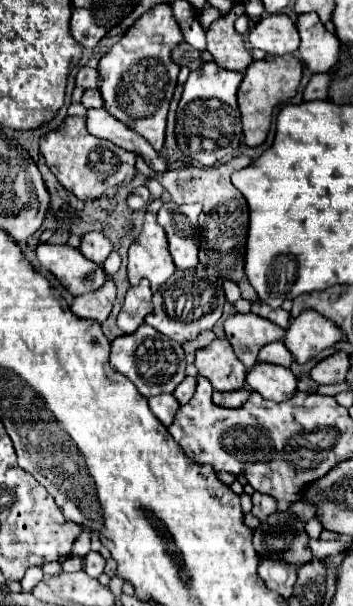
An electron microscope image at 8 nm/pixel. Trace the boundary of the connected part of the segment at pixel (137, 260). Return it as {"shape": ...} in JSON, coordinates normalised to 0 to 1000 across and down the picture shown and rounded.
{"shape":[[[431,332],[414,348],[414,368],[391,394],[368,404],[363,424],[363,464],[368,470],[391,470],[397,460],[419,460],[431,480],[442,480],[459,467],[470,467],[499,447],[493,431],[482,427],[470,408],[470,384],[442,368],[442,351],[462,333]]]}

